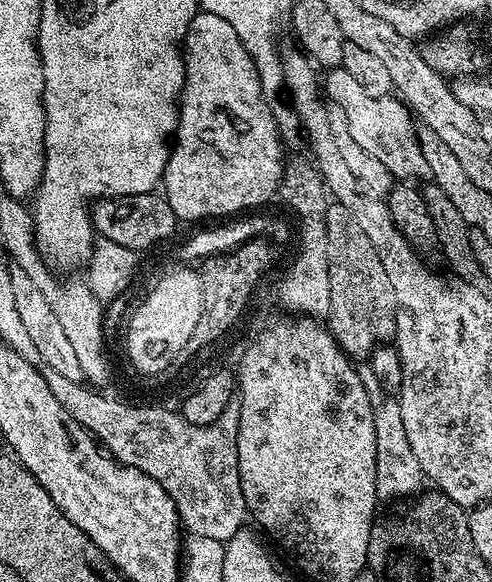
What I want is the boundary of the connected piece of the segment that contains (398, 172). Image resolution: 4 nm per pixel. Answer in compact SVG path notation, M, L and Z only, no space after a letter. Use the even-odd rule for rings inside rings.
M341 65L330 68L322 76L321 87L331 103L341 105L345 121L349 121L349 134L353 136L353 141L357 141L357 145L361 145L361 149L365 149L369 157L377 157L377 161L381 161L381 165L389 169L392 177L399 181L419 181L415 179L422 175L430 176L431 169L419 144L416 120L411 108L402 99L391 95L367 95L365 89L361 89L361 84Z

